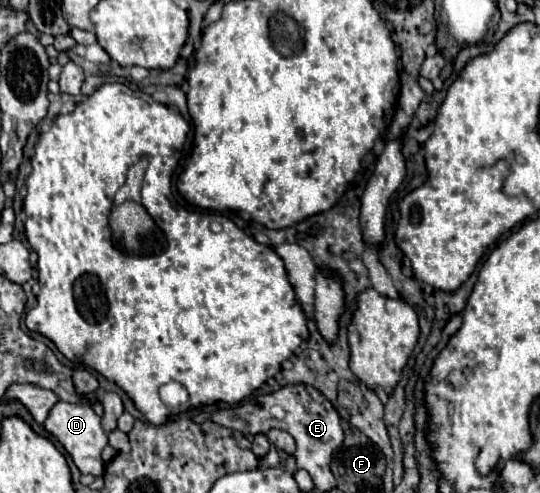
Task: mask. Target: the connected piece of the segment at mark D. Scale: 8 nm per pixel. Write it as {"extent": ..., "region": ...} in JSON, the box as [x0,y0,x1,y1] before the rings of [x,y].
{"extent":[44,401,108,475],"region":[[[58,401],[48,419],[44,421],[44,427],[64,445],[64,449],[72,455],[76,467],[80,469],[82,475],[90,473],[90,475],[104,475],[104,461],[100,459],[102,449],[108,445],[108,437],[102,429],[100,417],[94,413],[94,409],[90,405],[74,405],[74,403],[66,403],[66,401]]]}

